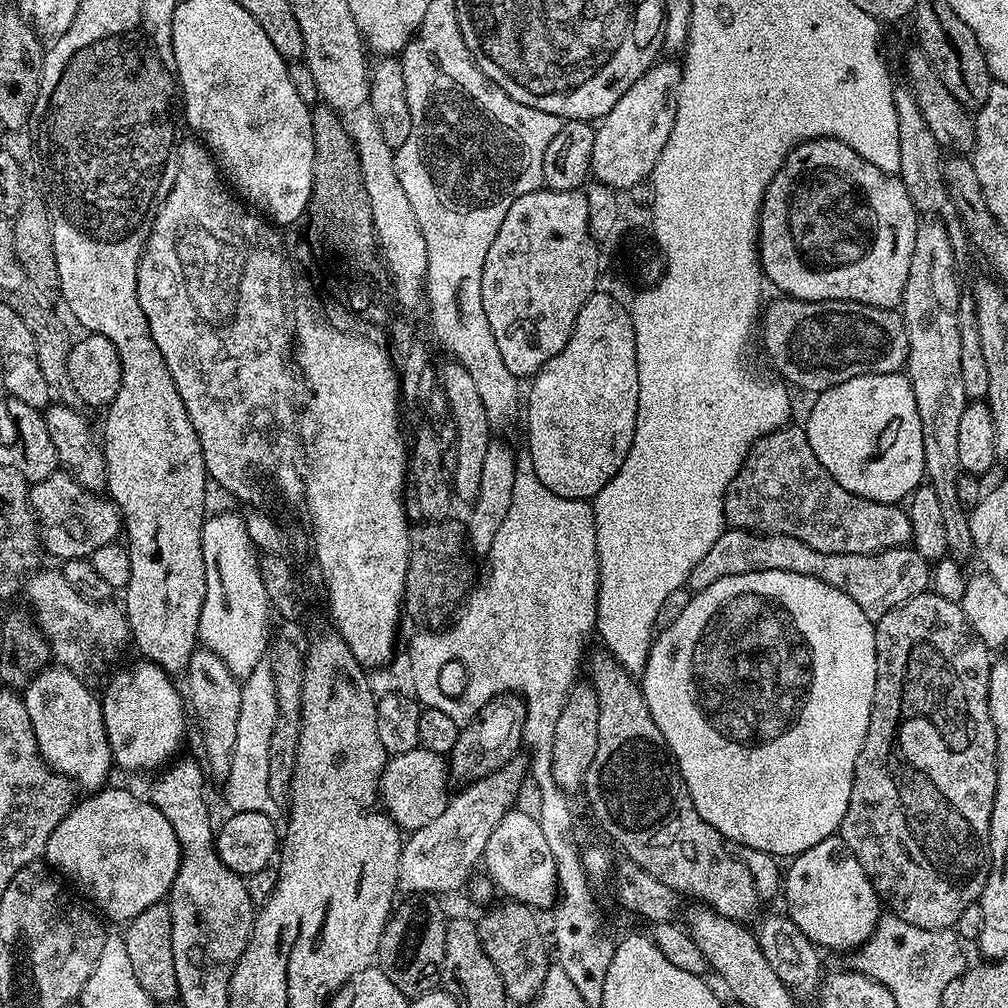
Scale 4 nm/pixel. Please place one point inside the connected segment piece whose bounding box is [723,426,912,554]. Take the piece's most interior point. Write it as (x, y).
(782, 489)

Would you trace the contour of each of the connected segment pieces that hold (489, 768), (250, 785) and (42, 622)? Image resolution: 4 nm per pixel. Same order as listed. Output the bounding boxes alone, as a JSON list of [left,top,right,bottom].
[[450,692,526,785],[223,662,282,821],[26,571,130,678]]

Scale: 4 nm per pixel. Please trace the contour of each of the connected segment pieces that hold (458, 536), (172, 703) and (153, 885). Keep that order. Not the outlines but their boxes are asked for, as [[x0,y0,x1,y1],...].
[[403,518,473,626],[99,663,189,773],[45,787,167,922]]

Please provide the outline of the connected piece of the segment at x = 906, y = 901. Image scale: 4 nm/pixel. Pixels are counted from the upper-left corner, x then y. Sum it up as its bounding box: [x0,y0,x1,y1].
[838,590,997,930]

